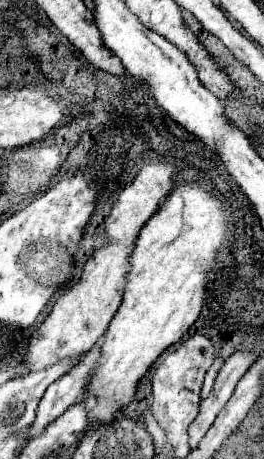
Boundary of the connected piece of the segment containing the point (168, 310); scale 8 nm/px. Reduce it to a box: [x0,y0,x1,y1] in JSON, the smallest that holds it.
[84,182,228,432]

